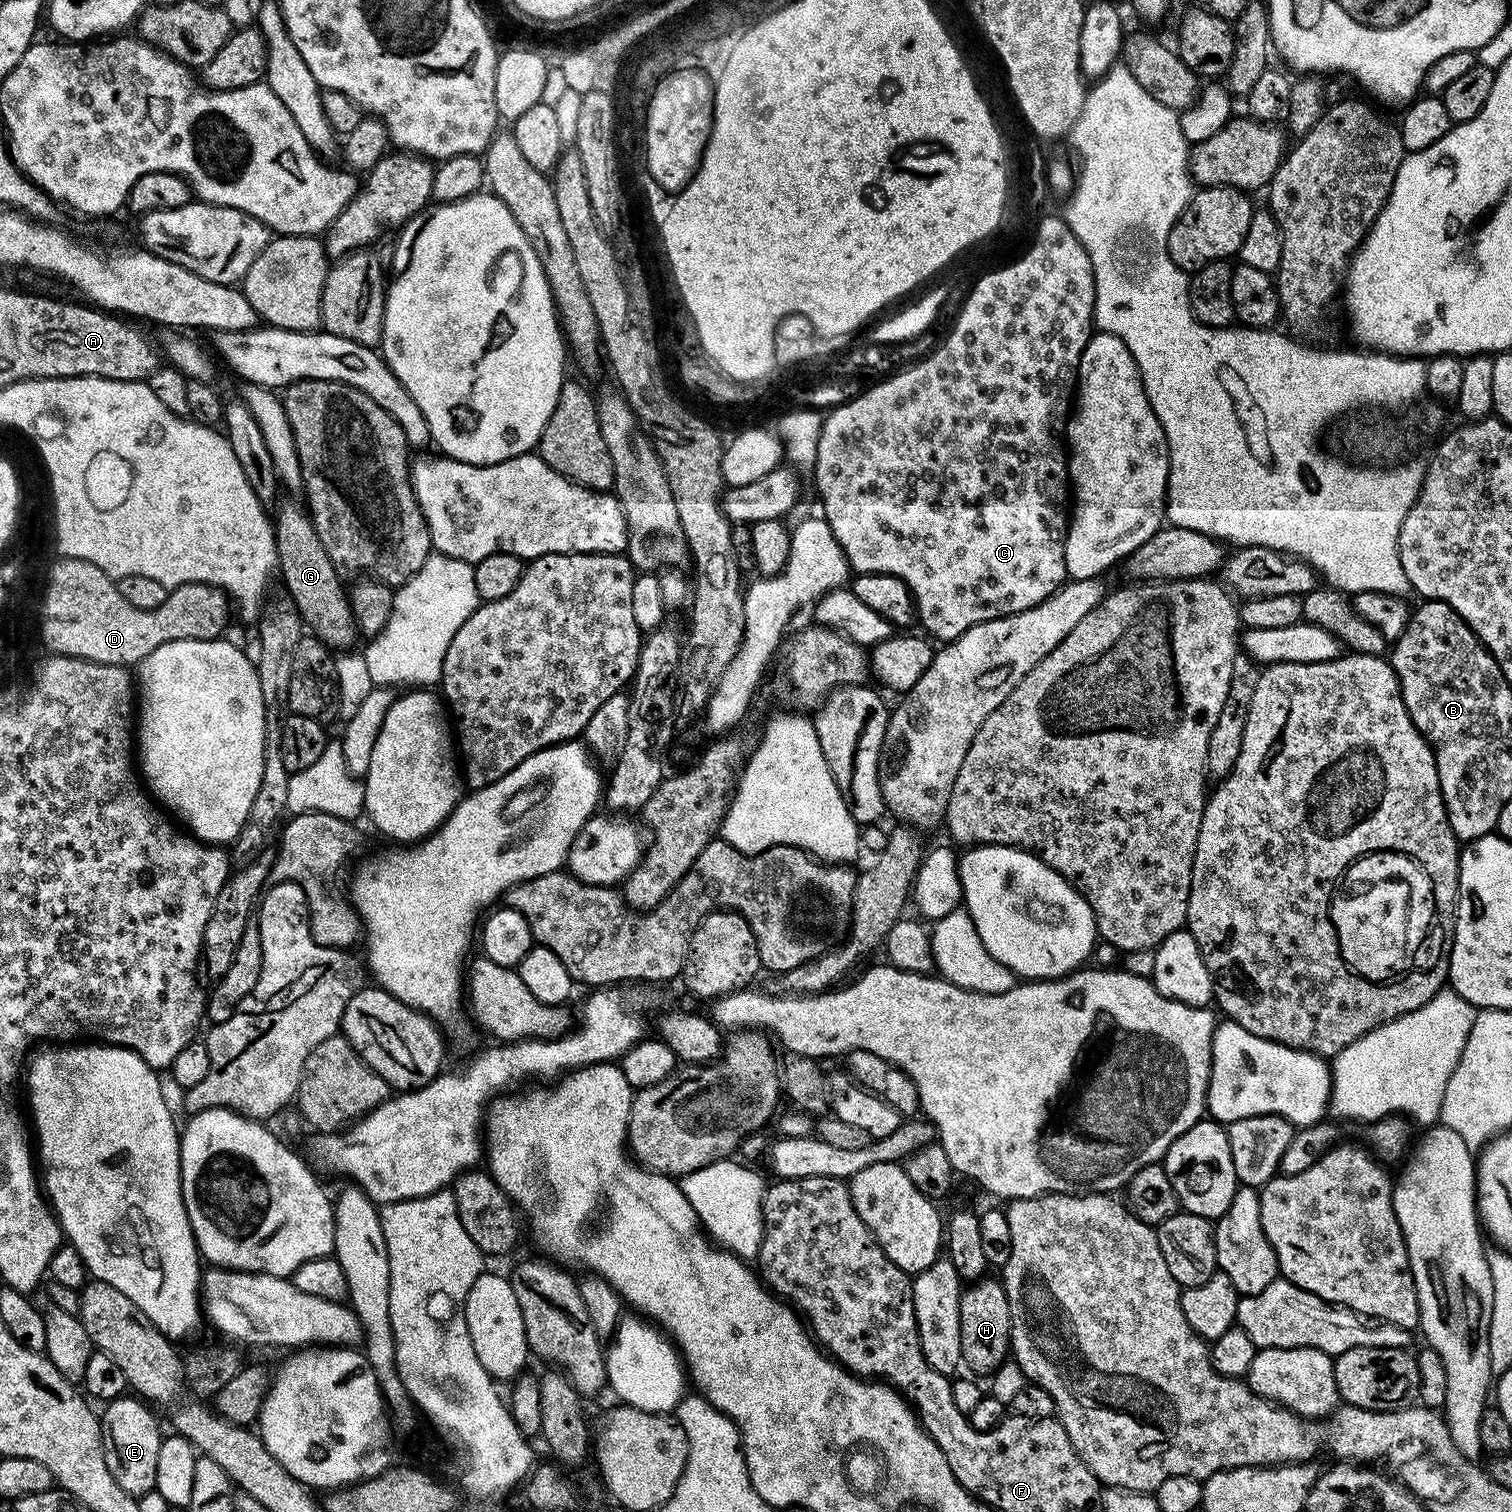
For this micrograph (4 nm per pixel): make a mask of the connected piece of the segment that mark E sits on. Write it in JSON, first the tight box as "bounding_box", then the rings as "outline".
{"bounding_box":[100,1394,162,1498],"outline":[[[132,1394],[119,1396],[117,1400],[107,1401],[105,1412],[102,1412],[100,1430],[104,1434],[104,1453],[106,1454],[106,1466],[110,1466],[110,1474],[126,1494],[137,1498],[153,1491],[156,1487],[156,1475],[158,1474],[158,1454],[162,1441],[160,1434],[160,1424],[156,1421],[156,1416],[151,1412],[149,1405],[143,1399]]]}

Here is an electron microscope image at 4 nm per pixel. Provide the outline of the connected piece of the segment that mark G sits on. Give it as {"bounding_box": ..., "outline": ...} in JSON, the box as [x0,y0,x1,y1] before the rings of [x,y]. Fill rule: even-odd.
{"bounding_box":[274,498,358,649],"outline":[[[288,498],[284,505],[281,503],[274,512],[274,531],[276,534],[276,562],[278,576],[284,579],[283,590],[296,607],[297,614],[310,629],[311,635],[328,645],[329,649],[348,648],[358,640],[356,619],[348,601],[346,586],[340,582],[341,573],[330,562],[322,542],[312,525],[301,501]],[[280,508],[280,509],[279,509]],[[312,627],[312,628],[310,628]]]}

